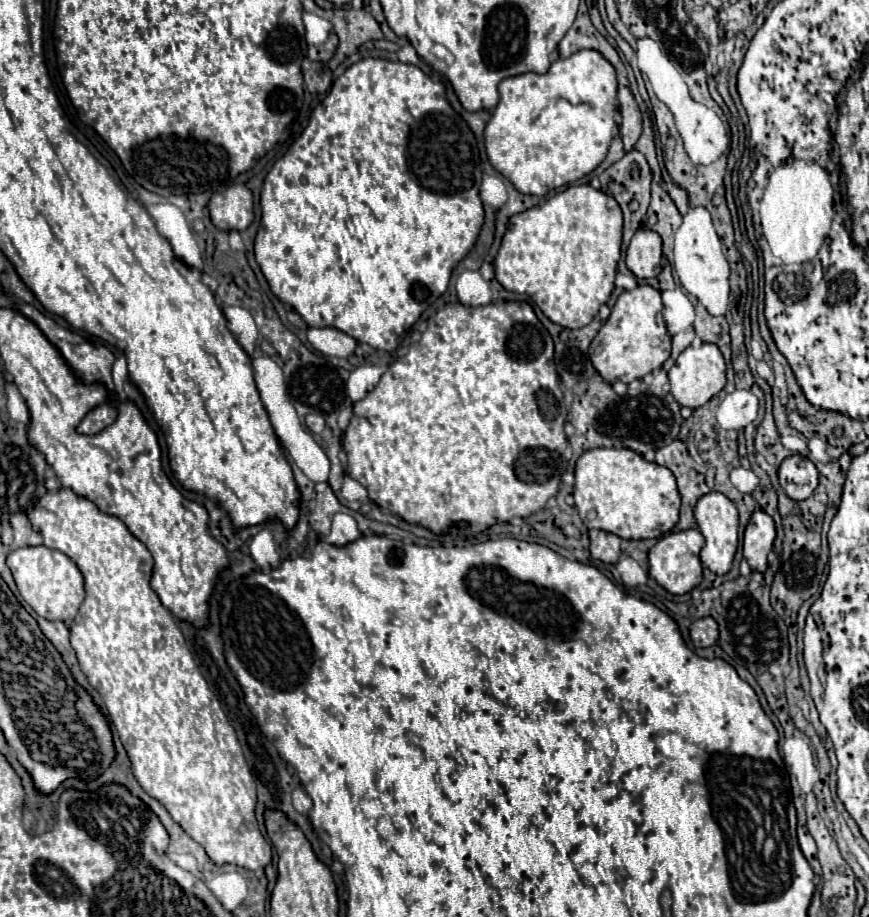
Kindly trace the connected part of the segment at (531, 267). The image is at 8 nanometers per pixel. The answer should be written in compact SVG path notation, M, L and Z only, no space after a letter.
M589 184L569 186L543 206L511 216L495 258L495 276L505 290L527 294L551 322L563 328L583 328L597 316L599 306L605 304L613 292L617 262L621 258L622 231L623 214L615 198Z

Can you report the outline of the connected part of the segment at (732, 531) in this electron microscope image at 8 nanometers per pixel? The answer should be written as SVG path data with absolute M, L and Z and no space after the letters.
M709 492L703 498L699 498L695 506L695 520L701 528L701 534L705 536L705 546L701 550L701 562L713 572L713 574L727 574L733 564L733 556L737 552L739 544L739 514L735 504L721 492Z

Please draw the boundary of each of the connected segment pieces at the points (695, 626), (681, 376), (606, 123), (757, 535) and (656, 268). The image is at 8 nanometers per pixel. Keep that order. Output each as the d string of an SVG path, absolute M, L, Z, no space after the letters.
M711 616L699 618L691 624L691 642L693 642L693 646L707 648L707 646L713 646L717 640L719 640L719 626Z
M703 342L701 346L689 346L685 348L679 358L675 360L673 368L669 370L669 384L671 384L671 394L681 406L689 408L699 408L705 402L709 402L717 392L723 390L725 386L725 360L717 344Z
M579 50L569 58L551 62L545 74L519 74L499 84L501 100L485 126L485 148L491 166L501 172L521 194L543 196L549 190L571 184L595 170L607 156L617 112L615 68L597 50Z
M757 510L745 528L743 540L745 560L753 572L767 570L767 556L773 550L773 540L775 540L773 518L767 516L763 510Z
M647 228L635 232L627 246L627 268L637 278L655 278L661 272L661 240Z

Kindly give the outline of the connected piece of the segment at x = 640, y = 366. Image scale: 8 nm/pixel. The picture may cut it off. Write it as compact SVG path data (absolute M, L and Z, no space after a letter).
M649 284L623 292L617 298L609 320L601 326L599 334L595 336L595 340L591 342L591 348L589 348L589 358L595 366L595 370L607 382L621 380L621 382L629 384L635 378L643 378L651 370L659 368L669 358L671 336L665 328L665 320L663 320L661 312L663 312L661 292Z

